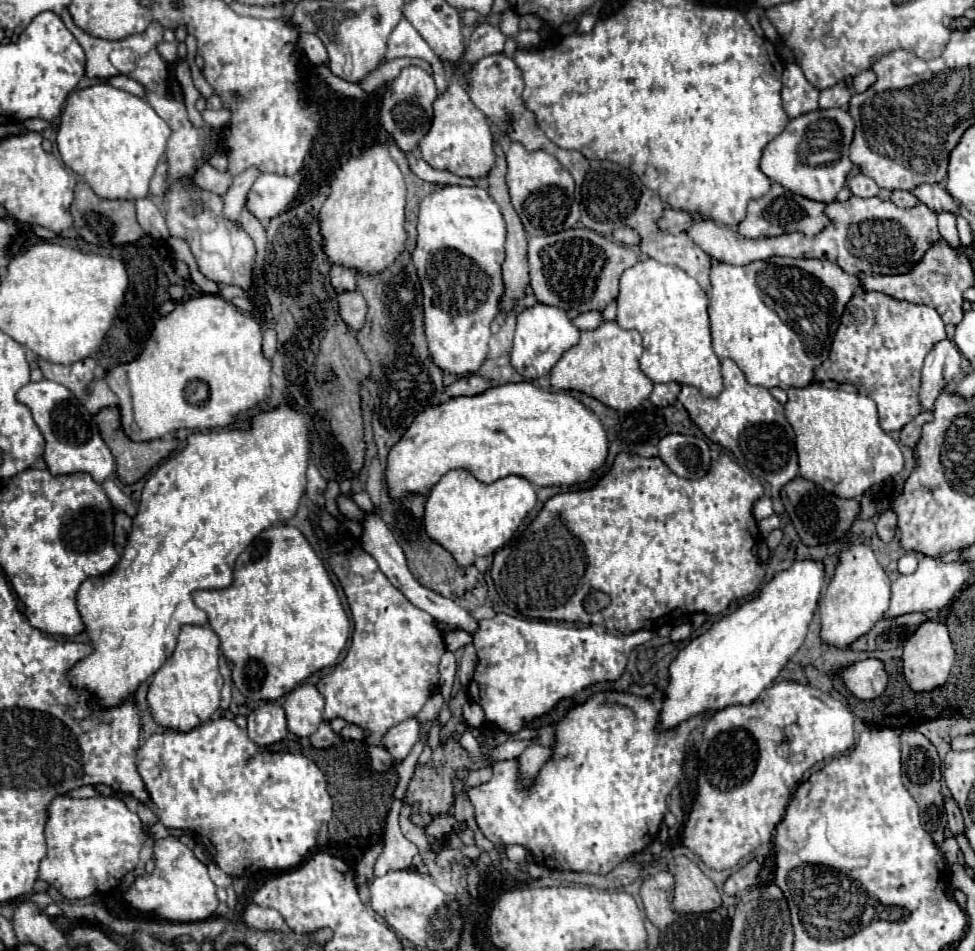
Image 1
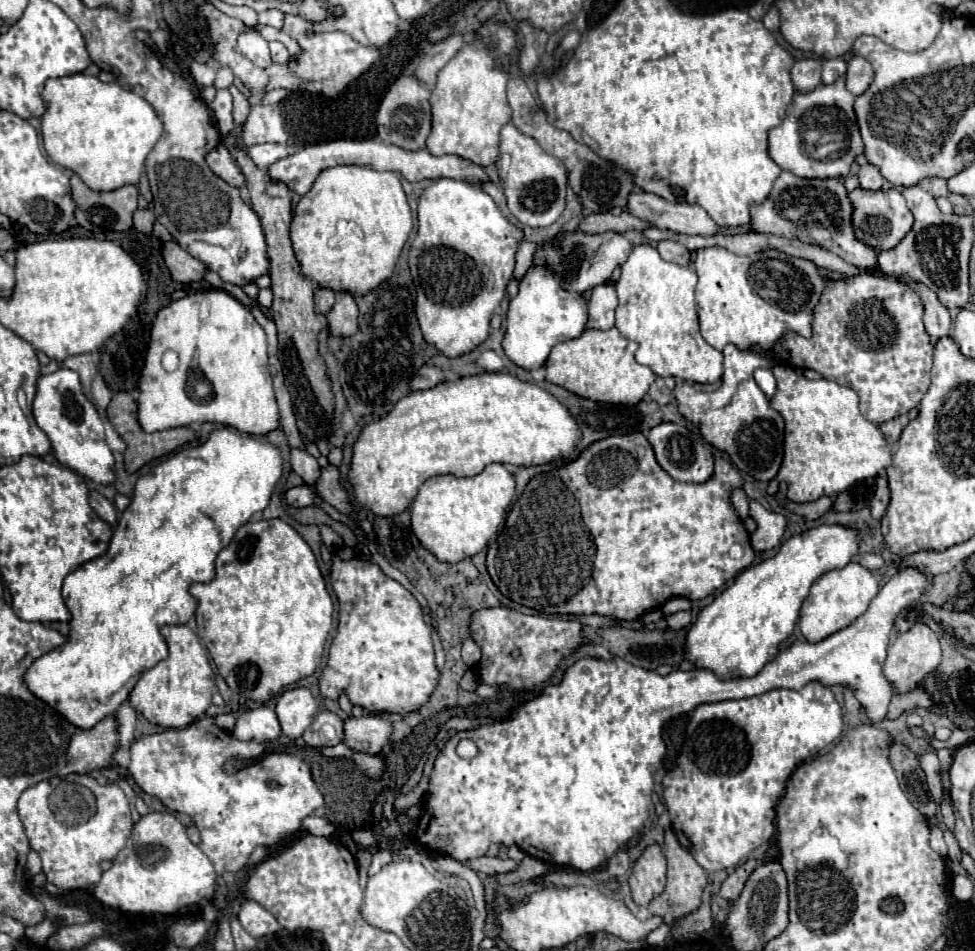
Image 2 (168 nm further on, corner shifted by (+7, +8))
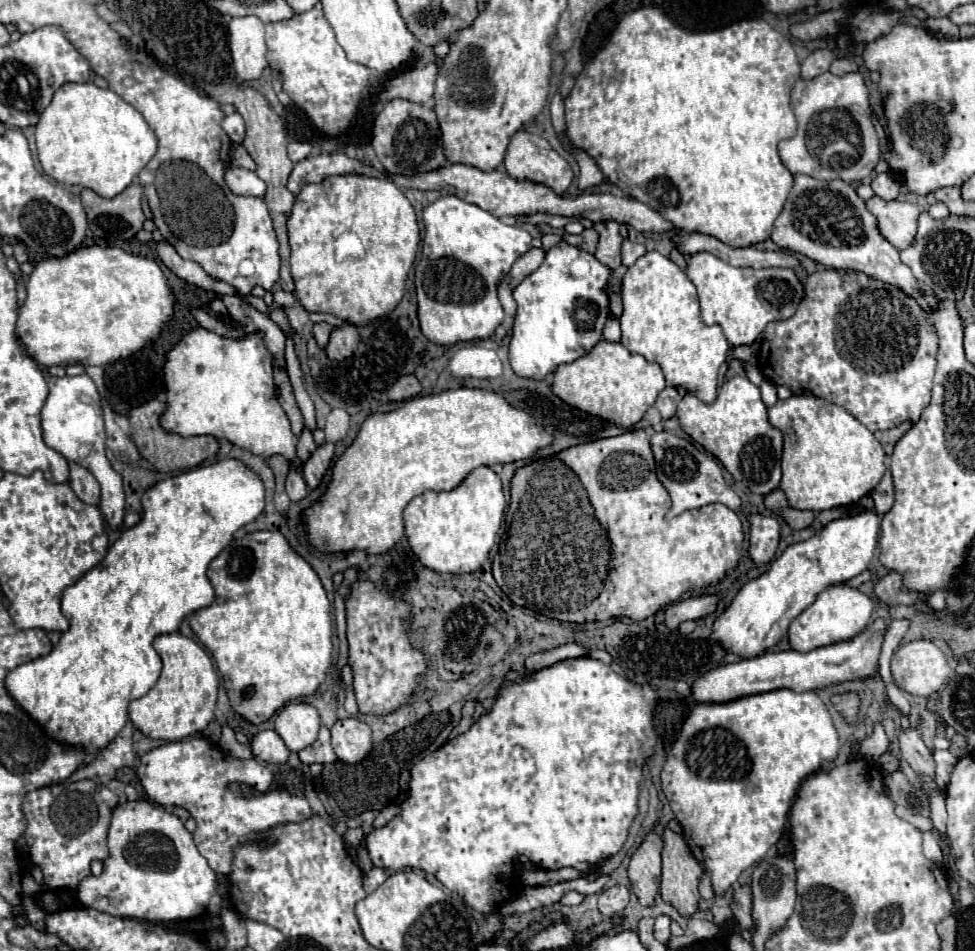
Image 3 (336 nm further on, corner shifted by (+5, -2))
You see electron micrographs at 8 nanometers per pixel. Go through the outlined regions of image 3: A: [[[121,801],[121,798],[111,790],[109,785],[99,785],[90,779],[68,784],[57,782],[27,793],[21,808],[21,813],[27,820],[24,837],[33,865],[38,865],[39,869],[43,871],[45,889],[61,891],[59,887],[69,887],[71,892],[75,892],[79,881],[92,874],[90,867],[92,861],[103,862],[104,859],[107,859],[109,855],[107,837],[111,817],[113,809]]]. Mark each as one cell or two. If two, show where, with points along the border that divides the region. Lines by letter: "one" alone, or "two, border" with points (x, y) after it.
A: one

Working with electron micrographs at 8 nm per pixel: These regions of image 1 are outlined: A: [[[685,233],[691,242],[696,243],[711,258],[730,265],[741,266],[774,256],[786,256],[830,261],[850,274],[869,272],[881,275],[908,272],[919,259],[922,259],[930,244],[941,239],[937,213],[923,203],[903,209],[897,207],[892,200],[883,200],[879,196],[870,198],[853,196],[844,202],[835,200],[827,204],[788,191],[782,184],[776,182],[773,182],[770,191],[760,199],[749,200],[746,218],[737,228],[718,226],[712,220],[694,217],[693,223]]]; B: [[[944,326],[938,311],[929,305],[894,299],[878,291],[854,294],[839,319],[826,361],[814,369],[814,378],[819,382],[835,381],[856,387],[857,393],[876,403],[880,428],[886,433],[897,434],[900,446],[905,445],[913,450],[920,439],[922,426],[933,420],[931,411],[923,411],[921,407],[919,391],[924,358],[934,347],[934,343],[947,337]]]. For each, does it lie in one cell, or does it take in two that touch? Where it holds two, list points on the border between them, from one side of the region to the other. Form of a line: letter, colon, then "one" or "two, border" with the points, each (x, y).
A: two, border (827, 204), (824, 211), (830, 221), (813, 236), (794, 231), (752, 239), (736, 229)
B: two, border (922, 409), (909, 421), (896, 433)

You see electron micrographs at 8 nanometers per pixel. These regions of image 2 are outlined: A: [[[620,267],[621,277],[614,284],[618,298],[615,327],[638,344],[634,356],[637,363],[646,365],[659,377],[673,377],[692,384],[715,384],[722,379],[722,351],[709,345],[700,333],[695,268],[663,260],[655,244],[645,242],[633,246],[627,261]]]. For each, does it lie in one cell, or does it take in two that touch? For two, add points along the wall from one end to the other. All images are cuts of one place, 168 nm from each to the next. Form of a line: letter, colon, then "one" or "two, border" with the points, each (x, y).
A: one

